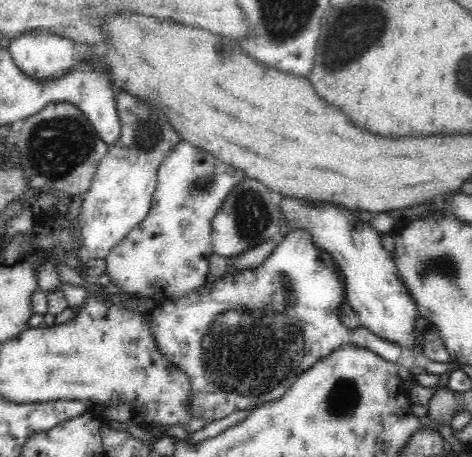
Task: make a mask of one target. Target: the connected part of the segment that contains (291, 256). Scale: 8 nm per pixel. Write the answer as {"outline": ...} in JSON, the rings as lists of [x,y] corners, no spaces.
{"outline":[[[292,228],[292,231],[276,244],[272,254],[260,266],[255,267],[254,270],[246,268],[246,270],[238,270],[238,272],[228,272],[207,286],[198,286],[198,290],[186,294],[184,298],[172,298],[171,300],[164,301],[159,307],[148,312],[145,322],[149,326],[149,333],[153,334],[153,341],[157,343],[160,354],[172,366],[187,374],[190,381],[189,411],[191,412],[191,418],[202,418],[206,423],[210,423],[214,422],[214,420],[220,420],[220,418],[226,418],[232,412],[251,410],[266,402],[278,400],[302,373],[305,373],[313,364],[320,361],[322,357],[328,356],[333,350],[342,345],[352,343],[358,345],[358,347],[367,348],[378,356],[381,356],[384,360],[396,363],[396,360],[402,354],[402,347],[398,343],[386,341],[386,339],[382,339],[382,337],[378,337],[378,335],[368,332],[368,330],[362,327],[359,330],[348,329],[341,321],[341,315],[340,313],[338,314],[338,310],[334,310],[330,314],[324,314],[324,310],[318,308],[318,302],[314,298],[314,268],[330,268],[328,264],[330,266],[333,265],[332,257],[328,253],[318,250],[317,246],[314,246],[310,233],[305,230]]]}

